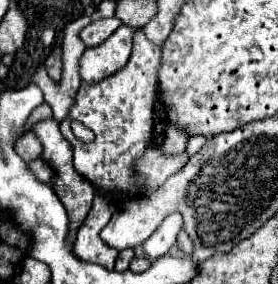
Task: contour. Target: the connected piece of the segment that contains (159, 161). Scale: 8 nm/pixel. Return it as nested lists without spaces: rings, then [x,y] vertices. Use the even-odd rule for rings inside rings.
[[[137,28],[135,32],[133,32],[133,52],[131,52],[131,58],[129,58],[129,62],[117,72],[117,74],[111,74],[109,78],[105,78],[105,80],[101,80],[101,82],[97,82],[97,84],[81,84],[81,88],[79,88],[79,92],[77,92],[77,96],[75,96],[75,104],[73,104],[73,108],[71,108],[71,112],[69,112],[69,118],[67,120],[63,120],[61,122],[61,134],[71,142],[71,146],[73,146],[73,164],[75,164],[75,170],[81,174],[81,176],[85,176],[93,186],[97,186],[105,196],[109,196],[109,198],[115,198],[115,196],[119,196],[119,194],[123,194],[123,196],[129,196],[129,198],[133,198],[133,196],[139,196],[139,194],[149,194],[149,192],[153,192],[153,190],[157,190],[171,174],[175,174],[177,170],[181,170],[185,164],[187,164],[187,154],[181,154],[181,156],[163,156],[161,154],[161,148],[157,146],[157,144],[153,144],[151,142],[151,134],[153,134],[153,96],[155,96],[155,90],[157,90],[157,70],[159,70],[159,60],[161,60],[161,50],[153,44],[153,42],[149,42],[147,38],[145,38],[145,34],[143,34],[143,30],[141,28]],[[73,120],[79,120],[83,126],[87,126],[89,130],[93,130],[93,134],[95,134],[95,140],[93,142],[81,142],[81,140],[77,140],[75,138],[75,134],[73,134],[73,130],[71,130],[71,122]],[[141,182],[145,182],[147,186],[149,186],[149,192],[141,192]]]

